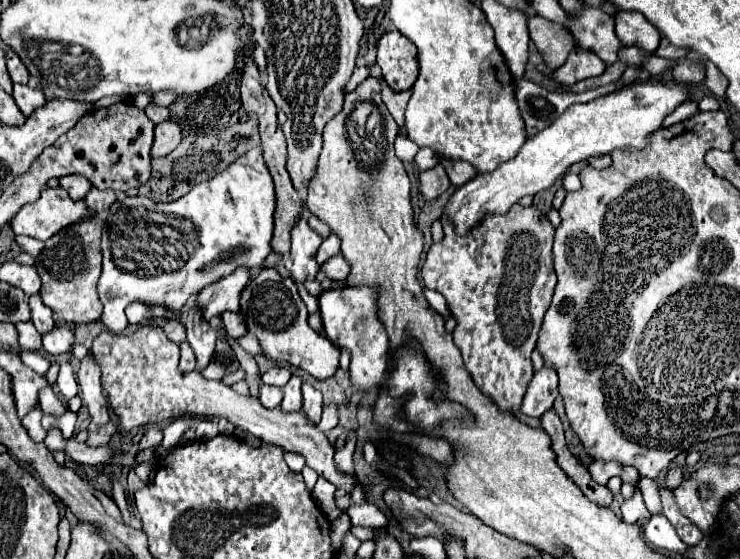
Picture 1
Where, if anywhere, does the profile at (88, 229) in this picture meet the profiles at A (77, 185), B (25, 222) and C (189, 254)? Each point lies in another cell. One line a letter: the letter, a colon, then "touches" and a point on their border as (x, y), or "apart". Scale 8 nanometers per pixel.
A: apart
B: touches (55, 233)
C: touches (101, 270)

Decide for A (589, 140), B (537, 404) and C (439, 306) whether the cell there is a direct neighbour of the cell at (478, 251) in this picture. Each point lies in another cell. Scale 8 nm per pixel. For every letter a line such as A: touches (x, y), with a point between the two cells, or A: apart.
A: touches (479, 221)
B: touches (526, 391)
C: touches (443, 298)

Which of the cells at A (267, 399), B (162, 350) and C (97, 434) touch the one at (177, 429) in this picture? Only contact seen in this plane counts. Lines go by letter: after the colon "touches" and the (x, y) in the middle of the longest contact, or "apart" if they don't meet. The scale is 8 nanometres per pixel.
A: apart
B: touches (181, 417)
C: apart

